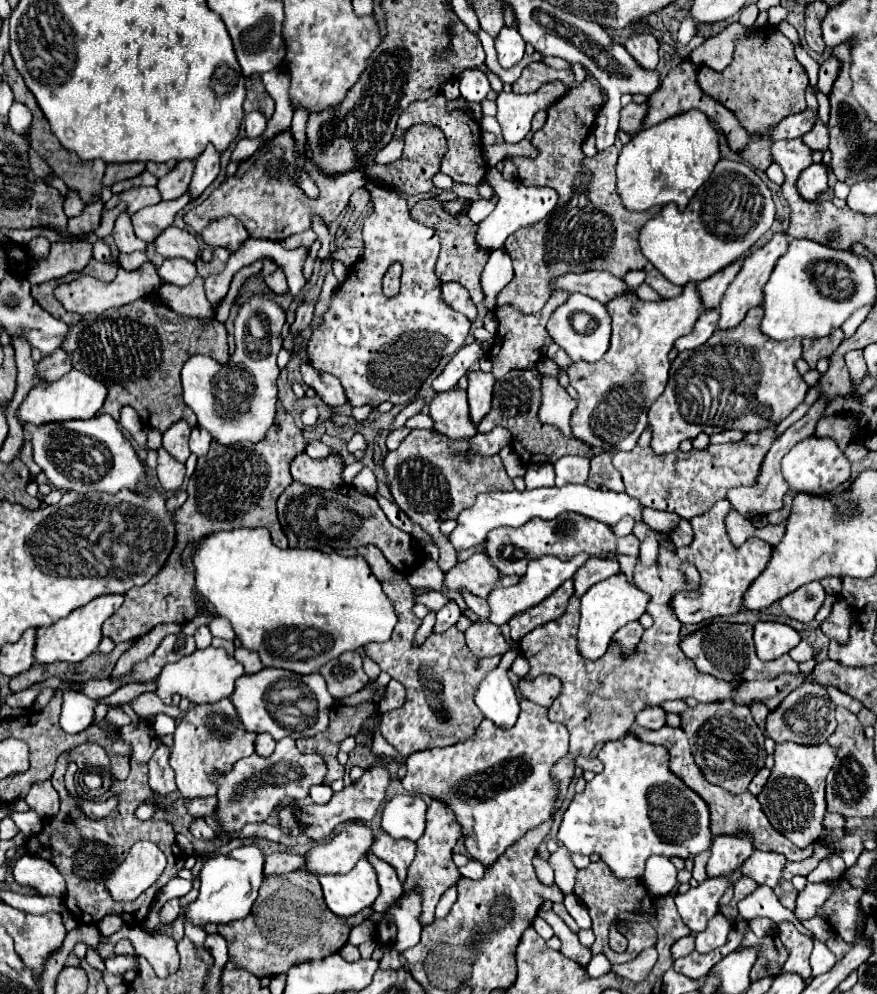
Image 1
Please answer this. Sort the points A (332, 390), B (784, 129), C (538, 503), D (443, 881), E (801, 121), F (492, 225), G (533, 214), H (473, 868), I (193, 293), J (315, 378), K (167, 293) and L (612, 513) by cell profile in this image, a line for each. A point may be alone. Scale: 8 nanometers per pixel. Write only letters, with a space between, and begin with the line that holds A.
A J
B E
C L
D
F G
H
I K

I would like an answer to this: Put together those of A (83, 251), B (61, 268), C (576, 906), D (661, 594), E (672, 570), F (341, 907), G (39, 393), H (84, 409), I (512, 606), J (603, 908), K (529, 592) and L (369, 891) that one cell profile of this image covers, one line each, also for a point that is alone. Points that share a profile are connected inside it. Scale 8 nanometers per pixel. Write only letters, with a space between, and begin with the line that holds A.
A B
C
D E
F L
G H
I K
J

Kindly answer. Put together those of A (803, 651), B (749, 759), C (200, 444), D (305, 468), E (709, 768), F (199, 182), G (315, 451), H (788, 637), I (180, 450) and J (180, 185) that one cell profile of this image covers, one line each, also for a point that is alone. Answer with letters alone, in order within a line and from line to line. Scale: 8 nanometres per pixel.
A
B E
C
D
F
G
H
I
J

